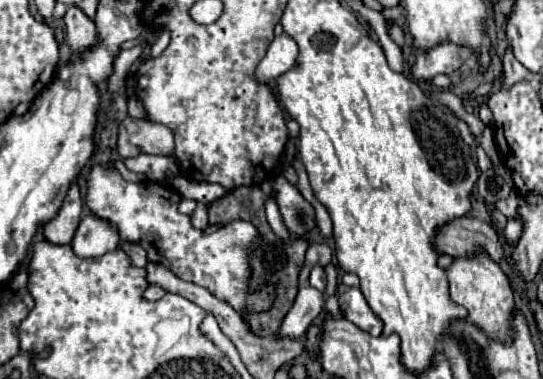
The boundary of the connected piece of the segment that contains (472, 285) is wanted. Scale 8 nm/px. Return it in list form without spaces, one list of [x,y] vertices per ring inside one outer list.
[[[480,253],[472,259],[456,259],[448,269],[448,283],[452,301],[468,311],[468,319],[476,327],[484,329],[484,333],[488,333],[488,337],[494,341],[512,343],[512,313],[516,309],[514,291],[498,263],[494,263],[486,253]]]

